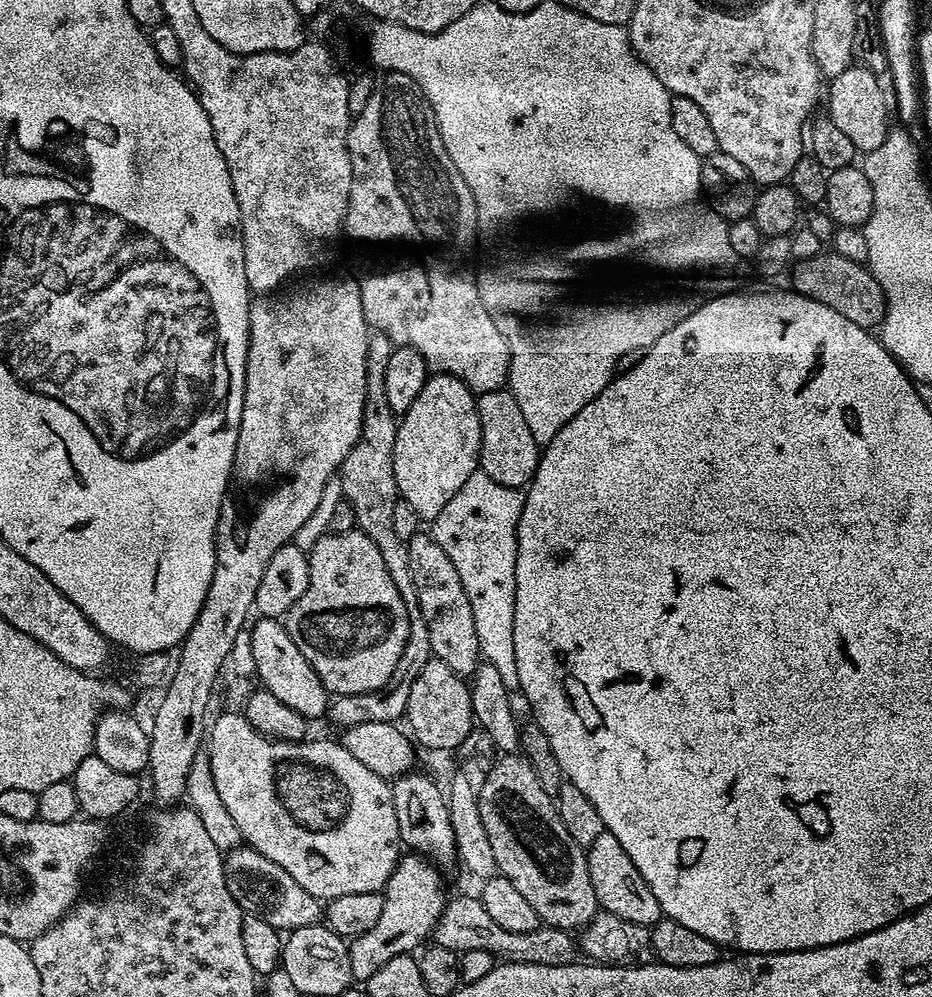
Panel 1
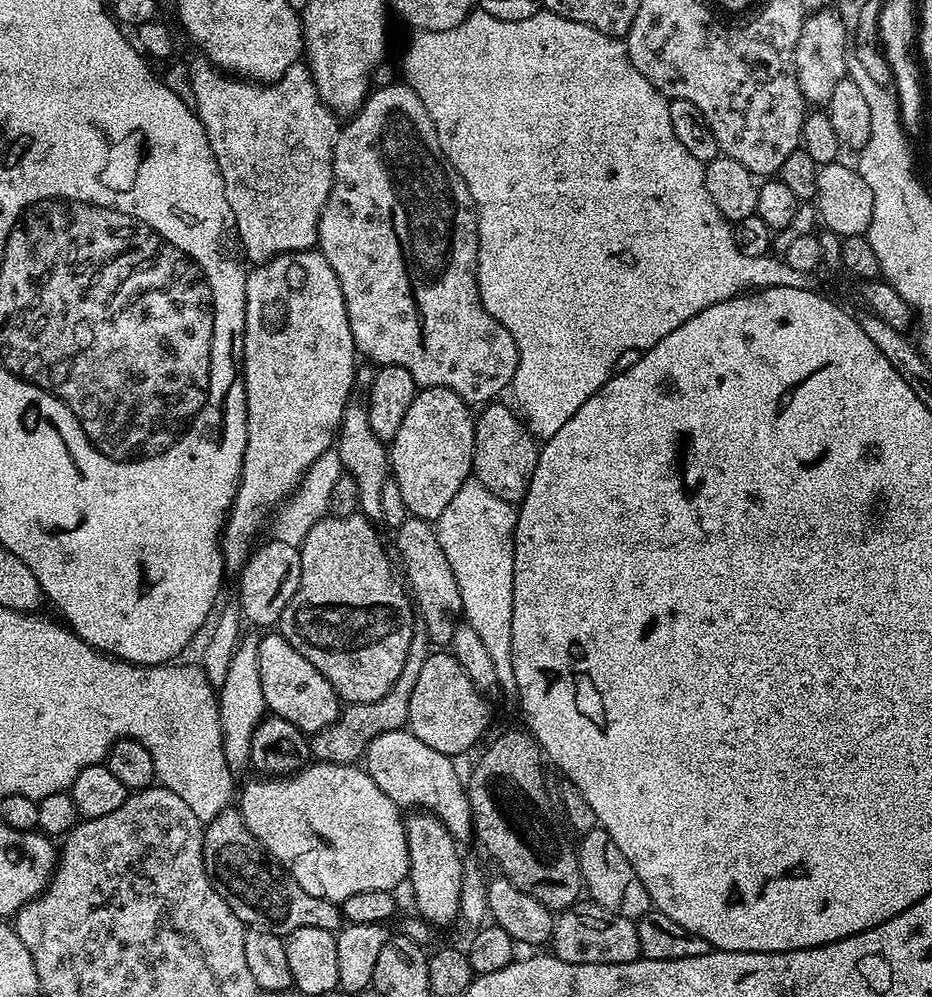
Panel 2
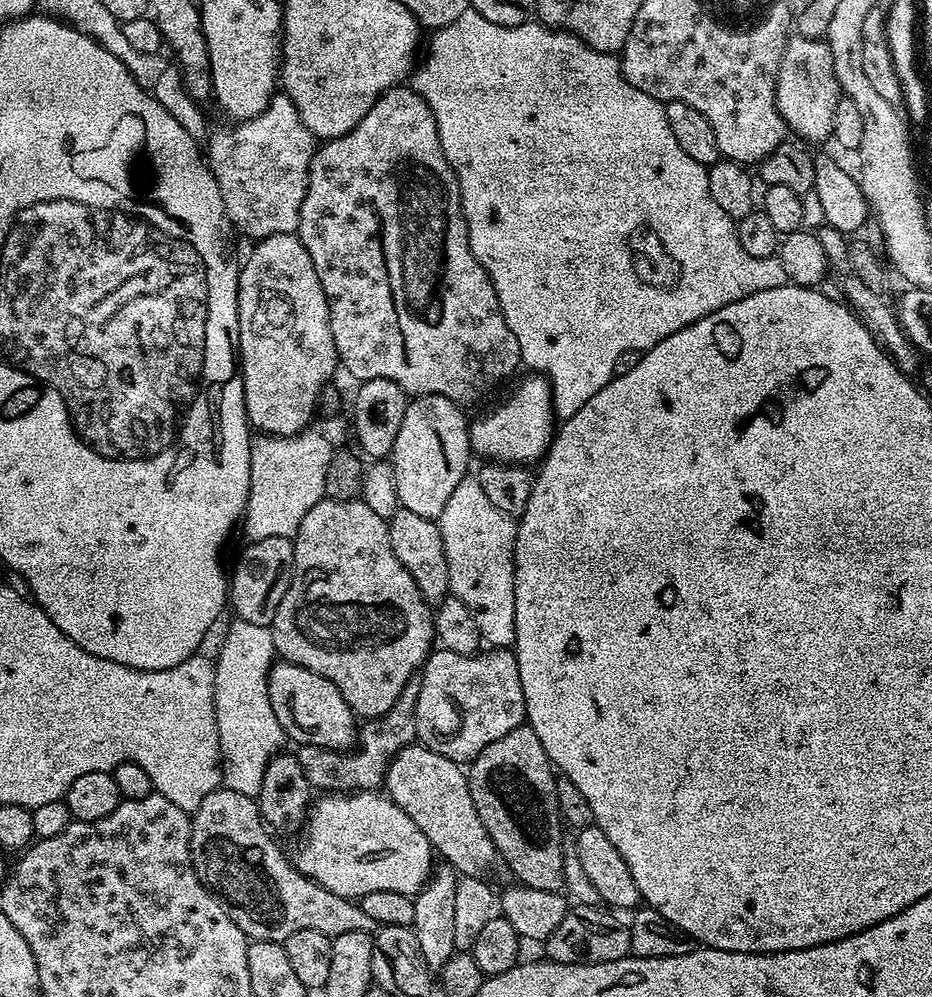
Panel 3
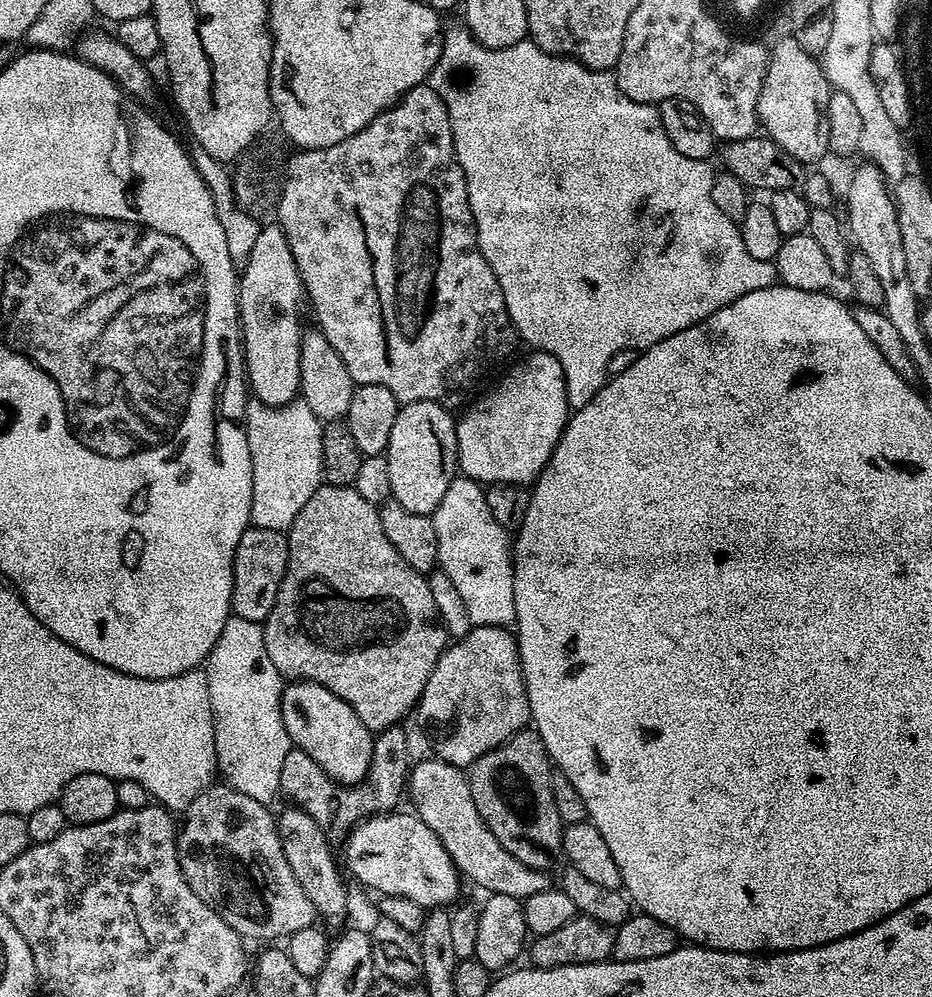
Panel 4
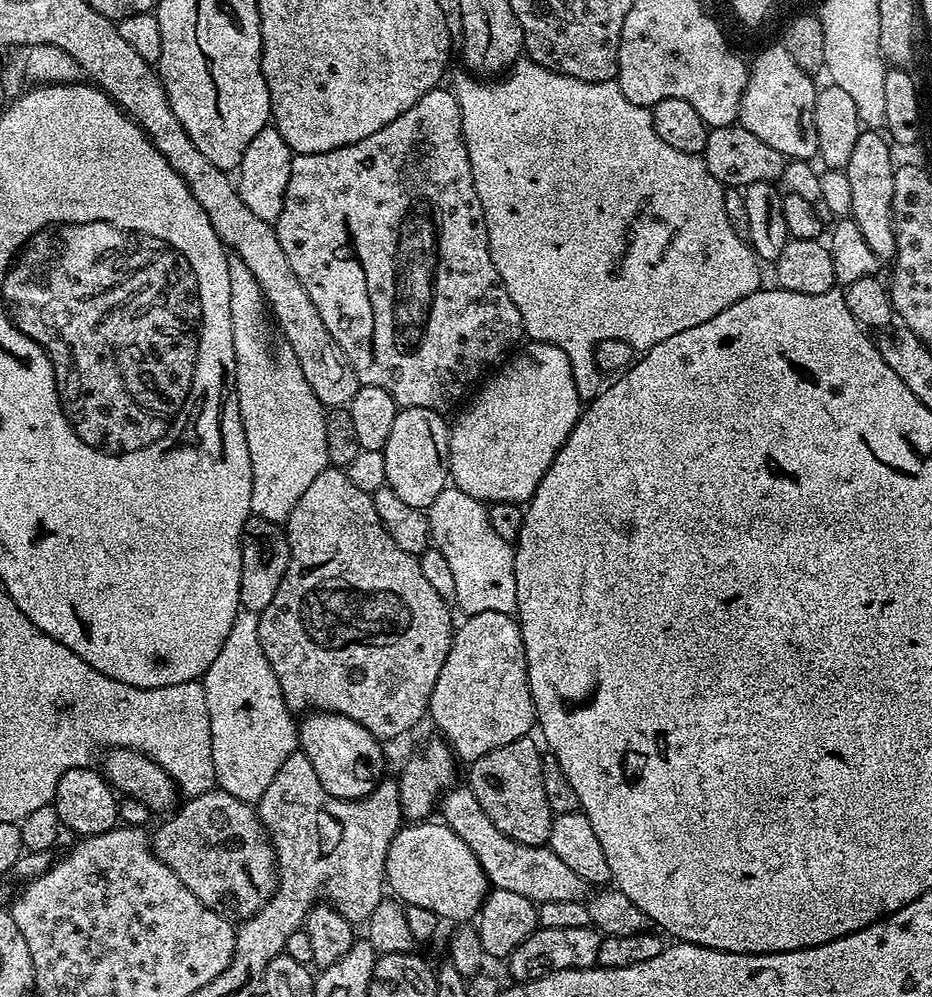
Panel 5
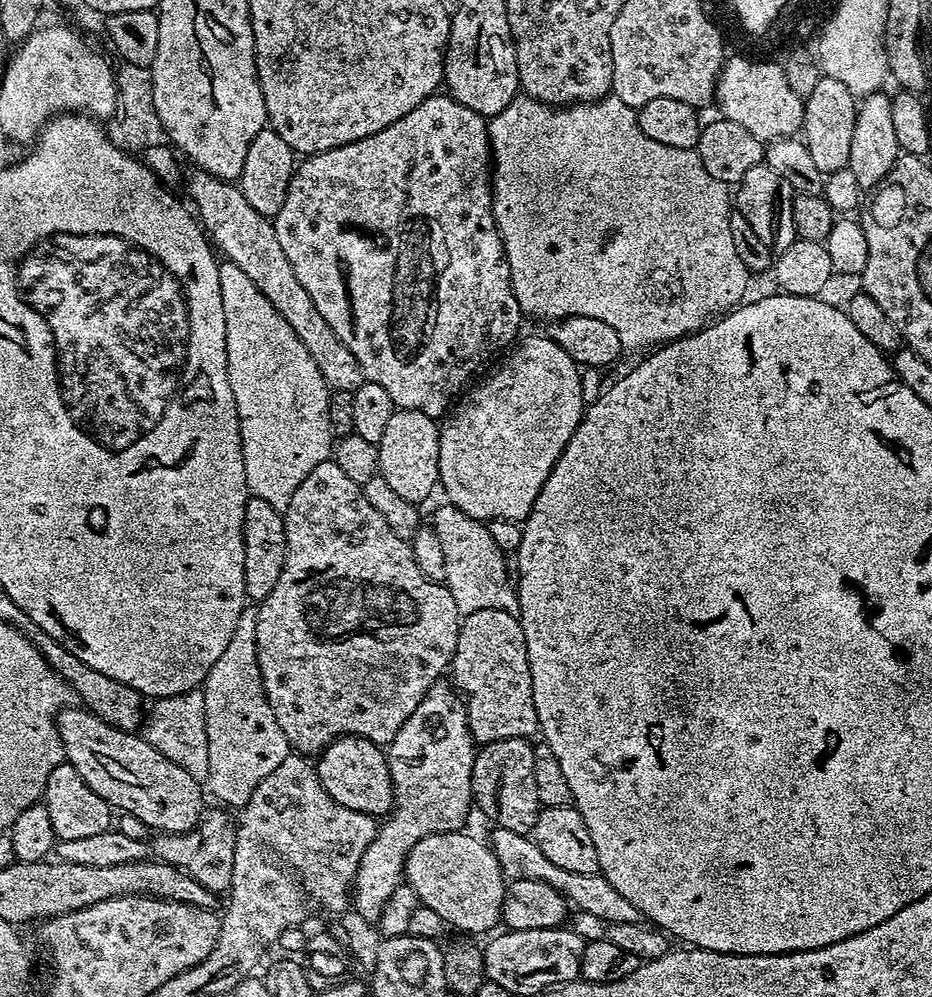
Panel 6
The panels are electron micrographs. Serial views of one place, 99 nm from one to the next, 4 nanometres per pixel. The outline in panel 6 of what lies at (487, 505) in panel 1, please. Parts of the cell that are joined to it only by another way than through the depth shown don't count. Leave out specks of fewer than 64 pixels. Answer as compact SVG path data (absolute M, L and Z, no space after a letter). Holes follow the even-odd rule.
M441 503L442 506L433 514L430 526L434 534L438 534L438 542L442 546L442 558L446 558L446 578L443 583L454 594L454 606L458 606L461 617L474 614L474 610L506 610L507 612L519 613L520 597L517 585L508 577L508 564L506 553L498 548L494 538L490 538L490 530L487 523L483 520L470 518L462 510L458 510L453 504Z

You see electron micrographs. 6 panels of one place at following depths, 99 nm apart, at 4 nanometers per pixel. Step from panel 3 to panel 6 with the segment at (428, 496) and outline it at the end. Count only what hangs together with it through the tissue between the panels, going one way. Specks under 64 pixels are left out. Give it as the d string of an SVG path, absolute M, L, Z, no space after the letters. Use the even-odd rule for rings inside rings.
M402 408L396 411L394 418L390 418L390 423L386 425L386 431L382 433L382 442L378 446L378 462L380 463L379 475L382 478L386 478L386 482L391 486L396 493L402 498L406 498L406 502L414 502L416 505L423 505L423 500L431 494L432 491L437 491L438 485L440 484L440 471L438 470L438 442L440 441L440 424L435 419L426 414L422 414L418 410L413 408Z

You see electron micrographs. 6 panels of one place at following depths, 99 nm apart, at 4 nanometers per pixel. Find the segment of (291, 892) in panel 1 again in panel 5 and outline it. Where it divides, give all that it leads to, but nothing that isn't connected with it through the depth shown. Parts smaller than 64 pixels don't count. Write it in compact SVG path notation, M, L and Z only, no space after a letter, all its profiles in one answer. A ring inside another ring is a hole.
M217 787L206 794L185 799L183 803L184 805L180 804L171 813L173 816L156 833L151 833L153 854L164 863L165 868L178 874L180 885L190 890L190 894L194 894L200 904L220 913L221 916L247 918L262 910L264 903L276 890L278 877L276 853L272 850L272 841L268 839L267 832L260 824L255 807L246 801L239 801L233 794L226 794Z

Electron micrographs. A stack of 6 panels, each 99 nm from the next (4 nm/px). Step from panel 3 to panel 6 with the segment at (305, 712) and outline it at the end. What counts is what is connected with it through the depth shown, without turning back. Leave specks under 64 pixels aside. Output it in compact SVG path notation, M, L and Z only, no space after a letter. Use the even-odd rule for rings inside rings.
M340 736L319 753L314 767L326 794L350 810L384 818L394 807L392 779L388 769L388 757L381 745L370 742L361 736Z

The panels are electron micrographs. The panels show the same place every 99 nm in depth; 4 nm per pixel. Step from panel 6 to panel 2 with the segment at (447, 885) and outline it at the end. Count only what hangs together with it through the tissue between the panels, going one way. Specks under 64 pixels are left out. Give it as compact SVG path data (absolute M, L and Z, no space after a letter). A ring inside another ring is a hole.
M312 762L292 775L283 775L279 778L256 778L252 780L244 789L238 792L238 810L254 838L262 845L265 852L302 886L302 890L312 892L314 898L324 898L333 902L339 902L346 898L351 898L353 894L362 894L362 890L386 890L392 892L401 883L408 879L408 842L406 840L406 830L404 829L406 820L402 815L398 805L386 798L382 790L378 790L378 782L370 778L370 774L363 767L356 764L325 764L323 762Z

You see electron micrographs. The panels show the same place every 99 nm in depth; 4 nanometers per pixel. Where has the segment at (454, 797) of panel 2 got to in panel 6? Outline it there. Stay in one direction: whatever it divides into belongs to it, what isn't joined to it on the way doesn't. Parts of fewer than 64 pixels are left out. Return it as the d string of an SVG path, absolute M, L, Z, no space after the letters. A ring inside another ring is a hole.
M493 827L491 831L492 853L498 858L500 869L509 881L534 878L538 882L546 882L567 897L573 909L594 914L608 926L614 923L634 923L641 919L639 910L630 902L626 902L626 898L622 898L622 894L618 894L618 890L614 890L614 886L610 886L610 882L606 882L604 876L573 874L571 870L562 870L562 866L554 866L554 862L550 862L550 858L546 858L546 854L538 850L536 841L531 835L514 834L514 830L497 827Z

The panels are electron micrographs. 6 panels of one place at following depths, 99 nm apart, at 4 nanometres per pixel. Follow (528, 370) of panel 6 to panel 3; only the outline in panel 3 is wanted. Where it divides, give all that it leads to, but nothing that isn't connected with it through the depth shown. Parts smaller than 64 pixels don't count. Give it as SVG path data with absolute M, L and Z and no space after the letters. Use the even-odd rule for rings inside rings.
M539 374L528 377L516 388L509 400L504 400L493 412L473 419L468 425L468 441L475 455L488 462L532 466L543 457L554 435L552 386Z

